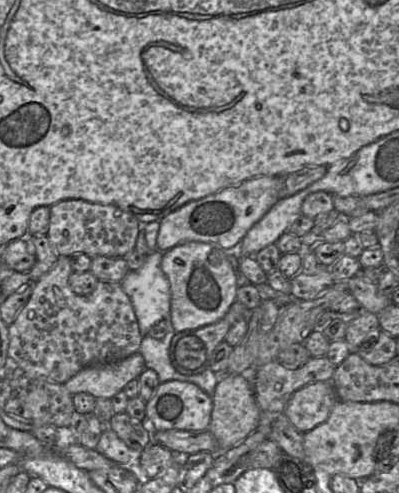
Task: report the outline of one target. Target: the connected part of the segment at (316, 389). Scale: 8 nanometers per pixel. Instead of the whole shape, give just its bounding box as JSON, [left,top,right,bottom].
[284,382,338,434]

